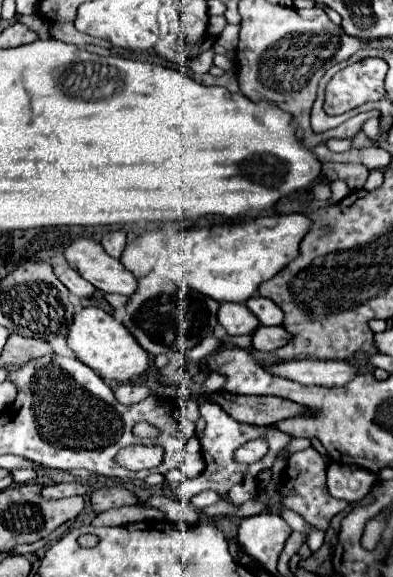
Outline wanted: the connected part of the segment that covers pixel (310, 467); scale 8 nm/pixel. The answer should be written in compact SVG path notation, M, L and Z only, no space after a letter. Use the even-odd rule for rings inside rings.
M309 447L305 451L297 451L295 455L289 457L289 465L285 467L283 481L279 485L279 495L281 495L283 505L287 509L299 513L313 529L319 529L319 531L327 531L331 517L347 507L347 501L335 499L329 495L325 479L327 479L327 461L317 449Z

